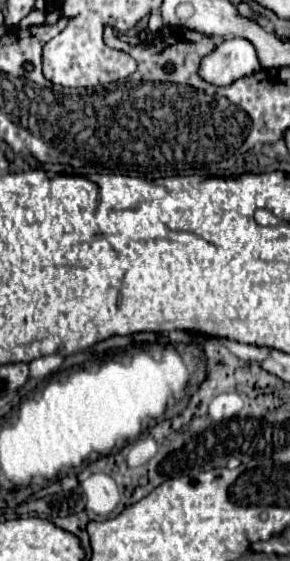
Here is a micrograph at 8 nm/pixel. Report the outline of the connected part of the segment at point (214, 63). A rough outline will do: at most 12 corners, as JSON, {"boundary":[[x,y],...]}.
{"boundary":[[225,39],[199,75],[223,87],[259,69],[251,41]]}

